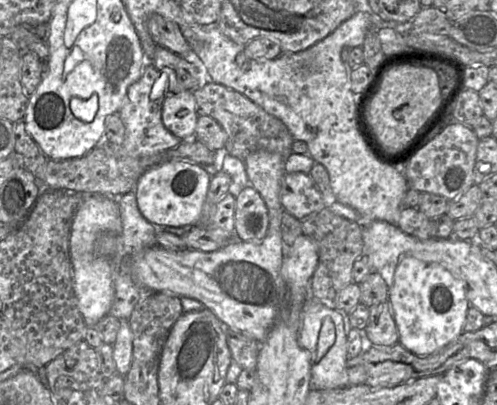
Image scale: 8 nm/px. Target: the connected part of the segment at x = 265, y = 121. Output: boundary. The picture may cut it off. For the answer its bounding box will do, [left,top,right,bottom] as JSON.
[193,82,294,161]

